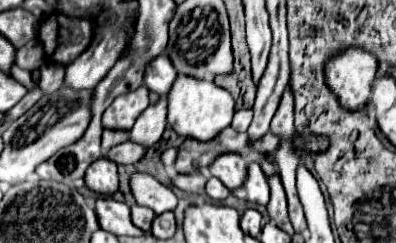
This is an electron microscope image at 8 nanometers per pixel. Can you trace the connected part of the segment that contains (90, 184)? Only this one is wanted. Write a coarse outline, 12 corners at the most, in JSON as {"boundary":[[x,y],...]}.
{"boundary":[[97,159],[85,173],[85,185],[97,195],[119,189],[117,165]]}

